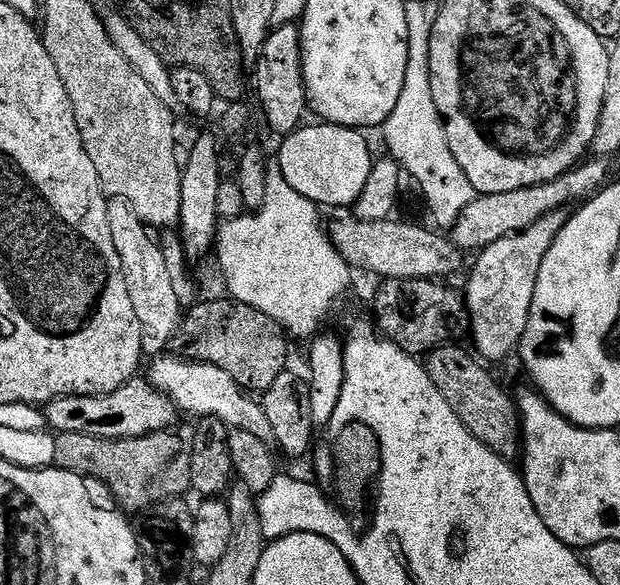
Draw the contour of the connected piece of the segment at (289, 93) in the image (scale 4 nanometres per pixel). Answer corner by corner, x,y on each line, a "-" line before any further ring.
297,23
285,24
271,31
252,72
252,92
254,88
255,94
258,95
258,104
262,107
262,116
278,138
285,138
303,127
305,120
302,119
308,116
308,105
306,87
302,81
302,29

